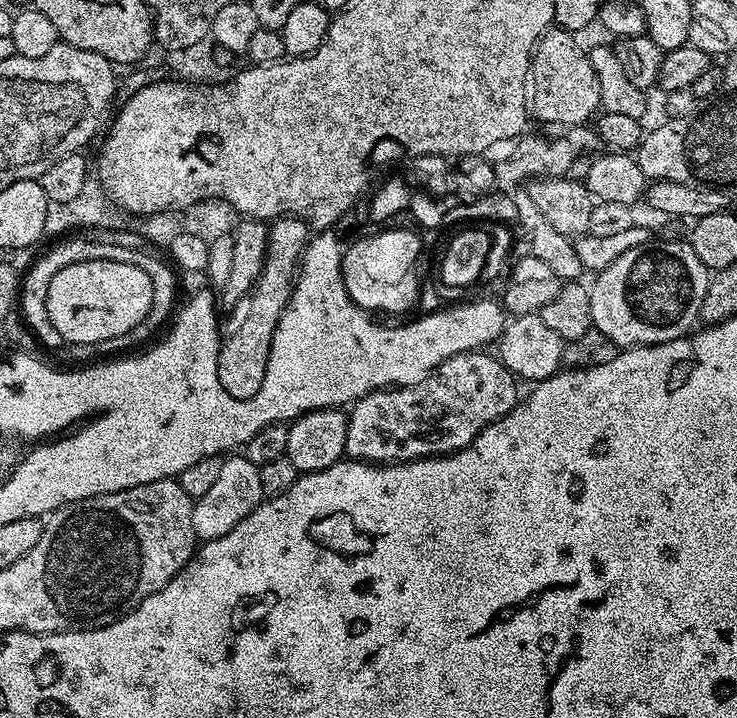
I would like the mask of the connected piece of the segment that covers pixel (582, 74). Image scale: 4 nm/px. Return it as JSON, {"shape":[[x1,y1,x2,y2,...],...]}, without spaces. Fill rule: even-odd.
{"shape":[[553,26,533,48,528,70,528,114,533,121,584,126,597,115,600,108,598,77,594,74,594,66,590,66,587,51,583,47,580,49,576,40,579,39,573,33]]}

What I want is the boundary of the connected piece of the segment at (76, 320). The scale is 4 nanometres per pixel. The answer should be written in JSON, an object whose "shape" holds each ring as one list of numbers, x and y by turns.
{"shape":[[74,262,54,274,46,294,46,310,61,341,81,346,114,338,138,326,147,317,154,297,145,270,127,262]]}

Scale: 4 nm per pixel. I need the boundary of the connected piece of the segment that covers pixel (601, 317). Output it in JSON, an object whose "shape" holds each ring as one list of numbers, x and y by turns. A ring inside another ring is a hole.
{"shape":[[683,239,634,246,634,250,618,254,610,266,595,273,593,280,596,281,588,288,592,327,610,338,620,350,638,348,642,344,665,344,677,340,679,336,687,336,693,331,692,323,700,320,700,307,706,298,709,279,710,269]]}

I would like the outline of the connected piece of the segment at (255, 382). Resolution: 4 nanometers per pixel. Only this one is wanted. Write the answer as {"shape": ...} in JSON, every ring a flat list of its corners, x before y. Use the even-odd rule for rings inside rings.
{"shape":[[285,216,273,221,268,230,267,258,263,272,247,297,246,308,236,309,225,328,223,325,217,347,216,373,219,384,235,400,248,401,262,388,274,330,292,297,299,262,309,239,309,225,300,217]]}

